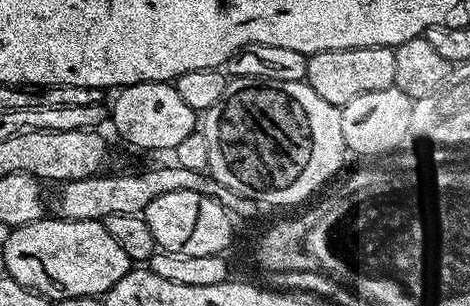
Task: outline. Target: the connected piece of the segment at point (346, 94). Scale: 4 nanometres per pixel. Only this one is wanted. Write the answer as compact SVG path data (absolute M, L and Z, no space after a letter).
M351 47L350 49L326 49L308 56L308 84L318 97L341 108L362 93L378 93L378 89L390 89L394 81L394 50L391 47Z

